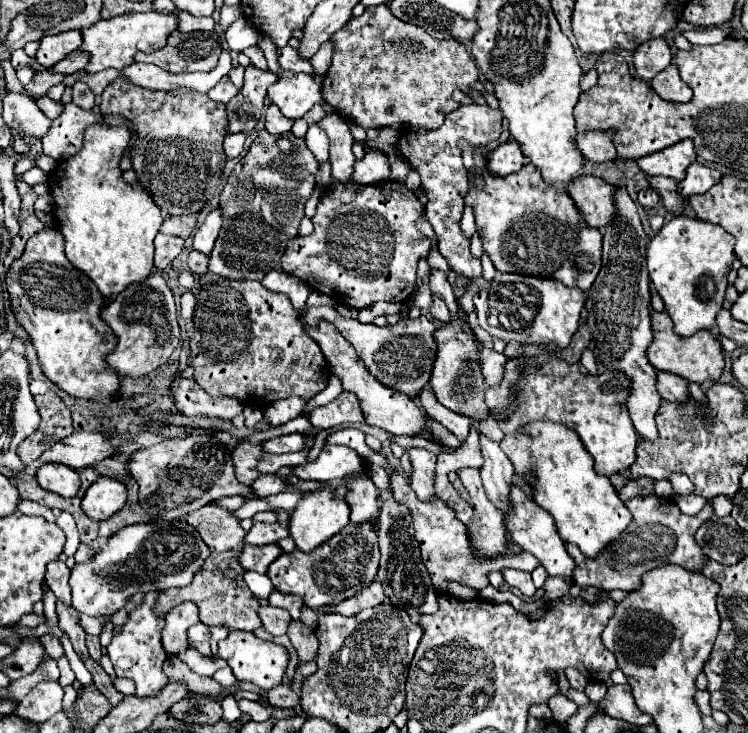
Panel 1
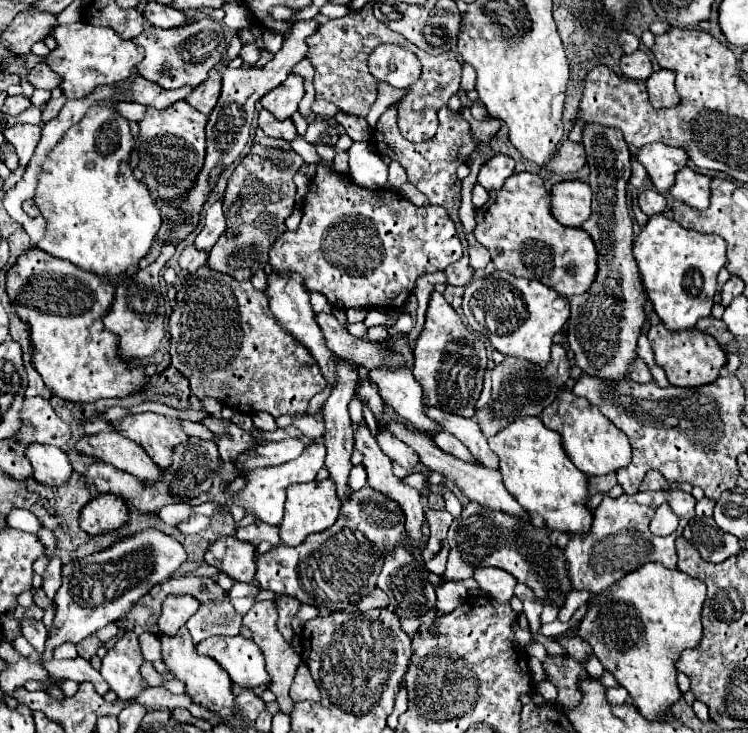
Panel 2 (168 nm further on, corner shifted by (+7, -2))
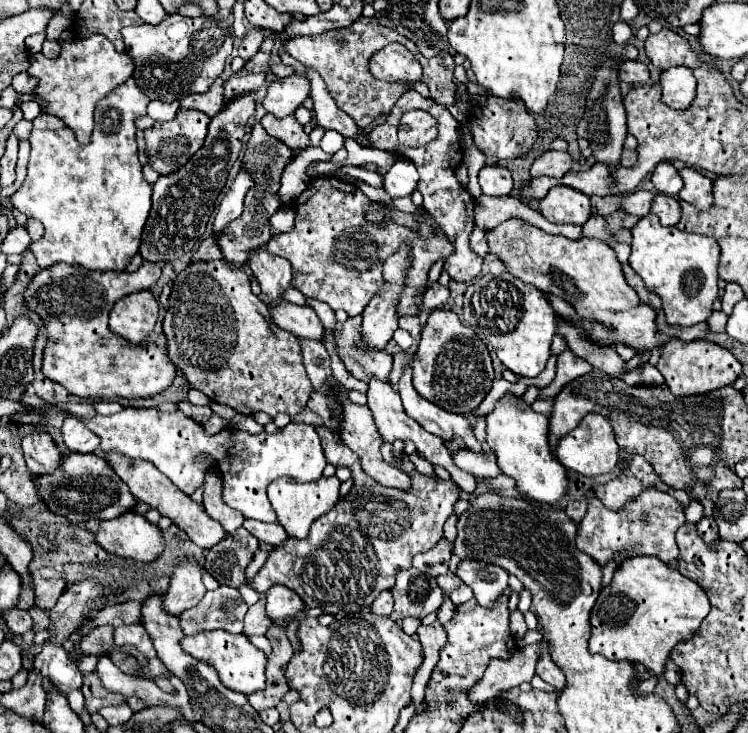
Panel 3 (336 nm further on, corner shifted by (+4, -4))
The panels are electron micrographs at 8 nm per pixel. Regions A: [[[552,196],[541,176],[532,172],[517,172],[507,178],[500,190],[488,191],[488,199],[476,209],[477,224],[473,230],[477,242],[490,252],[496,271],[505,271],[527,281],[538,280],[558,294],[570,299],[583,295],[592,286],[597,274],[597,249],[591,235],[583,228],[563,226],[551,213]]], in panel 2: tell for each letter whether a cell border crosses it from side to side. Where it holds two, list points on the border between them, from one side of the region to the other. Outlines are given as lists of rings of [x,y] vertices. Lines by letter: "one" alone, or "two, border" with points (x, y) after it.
A: one

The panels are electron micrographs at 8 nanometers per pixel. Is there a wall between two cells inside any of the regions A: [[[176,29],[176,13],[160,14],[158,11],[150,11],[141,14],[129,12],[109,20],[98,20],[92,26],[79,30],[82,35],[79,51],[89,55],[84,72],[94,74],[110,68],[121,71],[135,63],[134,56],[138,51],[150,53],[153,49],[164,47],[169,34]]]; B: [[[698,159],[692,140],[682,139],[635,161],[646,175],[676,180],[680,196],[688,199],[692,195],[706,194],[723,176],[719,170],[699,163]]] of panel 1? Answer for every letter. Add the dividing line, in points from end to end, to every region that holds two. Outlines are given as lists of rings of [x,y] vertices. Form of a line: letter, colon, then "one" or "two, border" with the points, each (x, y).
A: one
B: two, border (697, 161), (694, 161), (685, 170), (685, 175), (677, 183)

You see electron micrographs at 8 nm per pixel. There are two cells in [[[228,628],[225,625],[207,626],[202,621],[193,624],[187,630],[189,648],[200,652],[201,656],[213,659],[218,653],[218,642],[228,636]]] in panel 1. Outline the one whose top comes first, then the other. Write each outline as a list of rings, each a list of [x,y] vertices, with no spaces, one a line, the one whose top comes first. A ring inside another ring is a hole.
[[[201,621],[190,626],[187,630],[187,639],[189,648],[192,648],[193,651],[200,652],[200,655],[205,656],[207,659],[215,657],[210,648],[209,627],[207,624],[203,624]]]
[[[225,625],[221,626],[209,626],[209,641],[210,641],[210,648],[211,652],[213,652],[213,655],[217,655],[218,653],[218,642],[226,636],[228,636],[228,628],[226,628]]]

